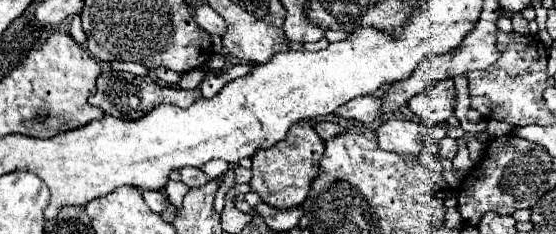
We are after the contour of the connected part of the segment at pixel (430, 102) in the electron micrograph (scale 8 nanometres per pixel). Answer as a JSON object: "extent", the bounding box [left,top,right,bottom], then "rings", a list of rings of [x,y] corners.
{"extent":[407,78,455,128],"rings":[[[451,78],[439,80],[425,88],[425,92],[415,94],[407,104],[421,118],[421,124],[433,128],[435,124],[443,124],[455,110],[455,86]]]}

